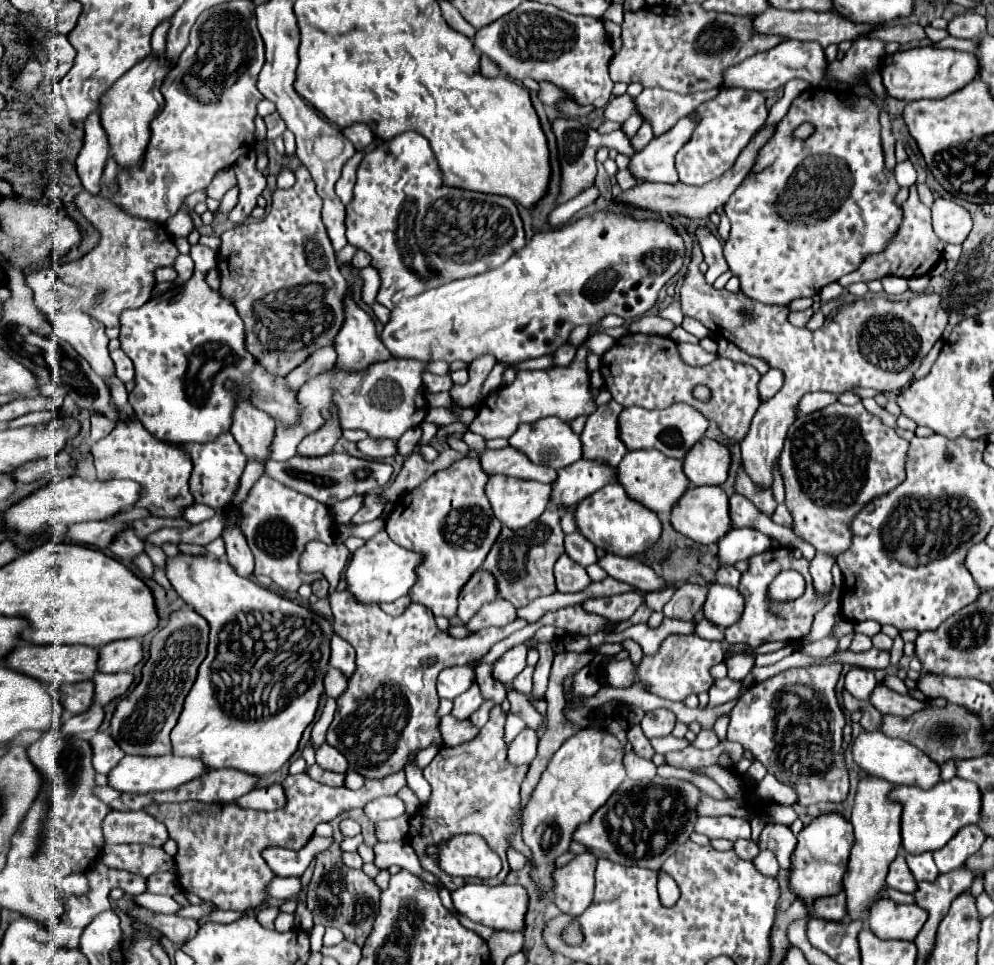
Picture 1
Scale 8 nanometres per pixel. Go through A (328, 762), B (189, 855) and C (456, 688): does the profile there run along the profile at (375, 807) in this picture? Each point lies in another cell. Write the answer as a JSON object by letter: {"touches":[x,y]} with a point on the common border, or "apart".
{"A":"apart","B":{"touches":[378,798]},"C":"apart"}

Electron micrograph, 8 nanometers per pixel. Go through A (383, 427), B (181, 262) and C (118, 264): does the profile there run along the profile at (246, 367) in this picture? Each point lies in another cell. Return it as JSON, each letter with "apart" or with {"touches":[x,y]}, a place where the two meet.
{"A":{"touches":[298,414]},"B":{"touches":[192,270]},"C":{"touches":[129,309]}}

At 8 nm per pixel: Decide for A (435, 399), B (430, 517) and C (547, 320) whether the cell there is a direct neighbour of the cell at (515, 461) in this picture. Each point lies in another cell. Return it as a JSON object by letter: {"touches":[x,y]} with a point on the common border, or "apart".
{"A":"apart","B":{"touches":[482,468]},"C":"apart"}

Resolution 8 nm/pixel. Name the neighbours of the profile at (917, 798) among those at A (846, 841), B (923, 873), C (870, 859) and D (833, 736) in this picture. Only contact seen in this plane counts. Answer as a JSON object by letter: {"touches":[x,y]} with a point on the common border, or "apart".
{"A":"apart","B":{"touches":[919,853]},"C":{"touches":[900,814]},"D":"apart"}

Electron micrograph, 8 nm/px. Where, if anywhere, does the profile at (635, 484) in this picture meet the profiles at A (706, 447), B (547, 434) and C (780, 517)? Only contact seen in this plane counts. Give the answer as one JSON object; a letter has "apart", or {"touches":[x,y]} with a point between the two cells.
{"A":{"touches":[684,472]},"B":"apart","C":"apart"}

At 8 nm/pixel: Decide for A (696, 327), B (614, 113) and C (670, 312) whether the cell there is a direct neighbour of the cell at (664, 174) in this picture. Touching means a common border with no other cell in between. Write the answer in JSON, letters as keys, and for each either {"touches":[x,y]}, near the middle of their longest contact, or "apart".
{"A":"apart","B":"apart","C":"apart"}

